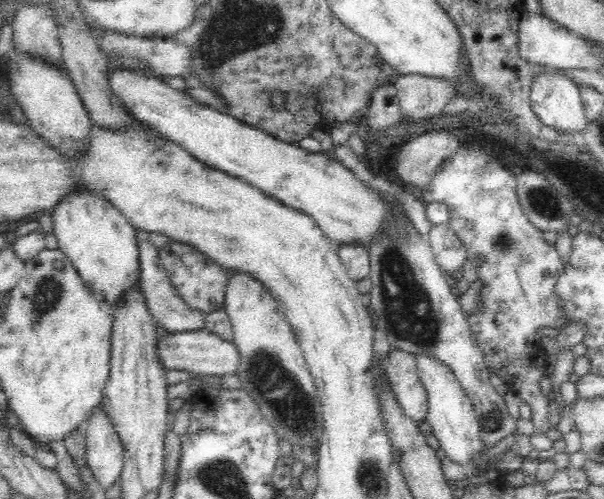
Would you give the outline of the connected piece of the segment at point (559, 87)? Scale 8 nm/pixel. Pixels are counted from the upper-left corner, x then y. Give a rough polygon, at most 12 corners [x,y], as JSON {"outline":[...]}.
{"outline":[[562,72],[536,74],[531,109],[560,134],[584,131],[579,87]]}

